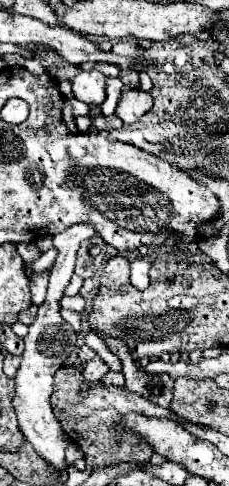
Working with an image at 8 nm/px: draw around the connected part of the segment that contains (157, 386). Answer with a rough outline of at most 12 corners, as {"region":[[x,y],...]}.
{"region":[[132,357],[120,359],[126,387],[168,407],[174,381],[144,375]]}

